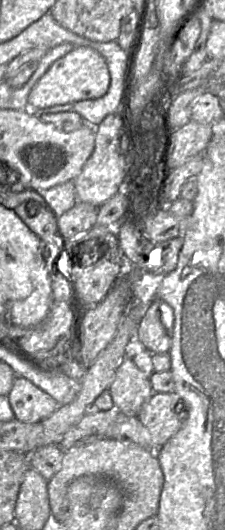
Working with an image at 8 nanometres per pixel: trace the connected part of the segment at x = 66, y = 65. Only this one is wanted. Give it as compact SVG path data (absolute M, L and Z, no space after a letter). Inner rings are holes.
M75 46L72 51L57 59L36 82L28 96L31 110L55 105L75 103L104 96L110 85L110 73L104 57L87 46Z

